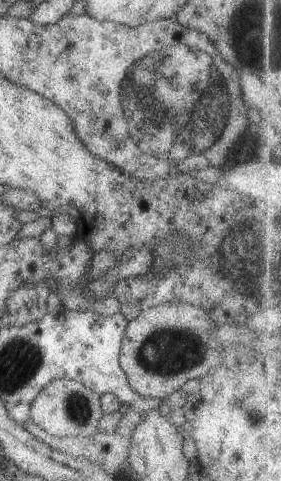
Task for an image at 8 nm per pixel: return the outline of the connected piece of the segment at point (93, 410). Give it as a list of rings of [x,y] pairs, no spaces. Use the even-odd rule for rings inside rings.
[[[68,378],[47,383],[31,405],[31,418],[53,436],[88,436],[99,431],[99,421],[104,415],[101,395],[83,383]]]

